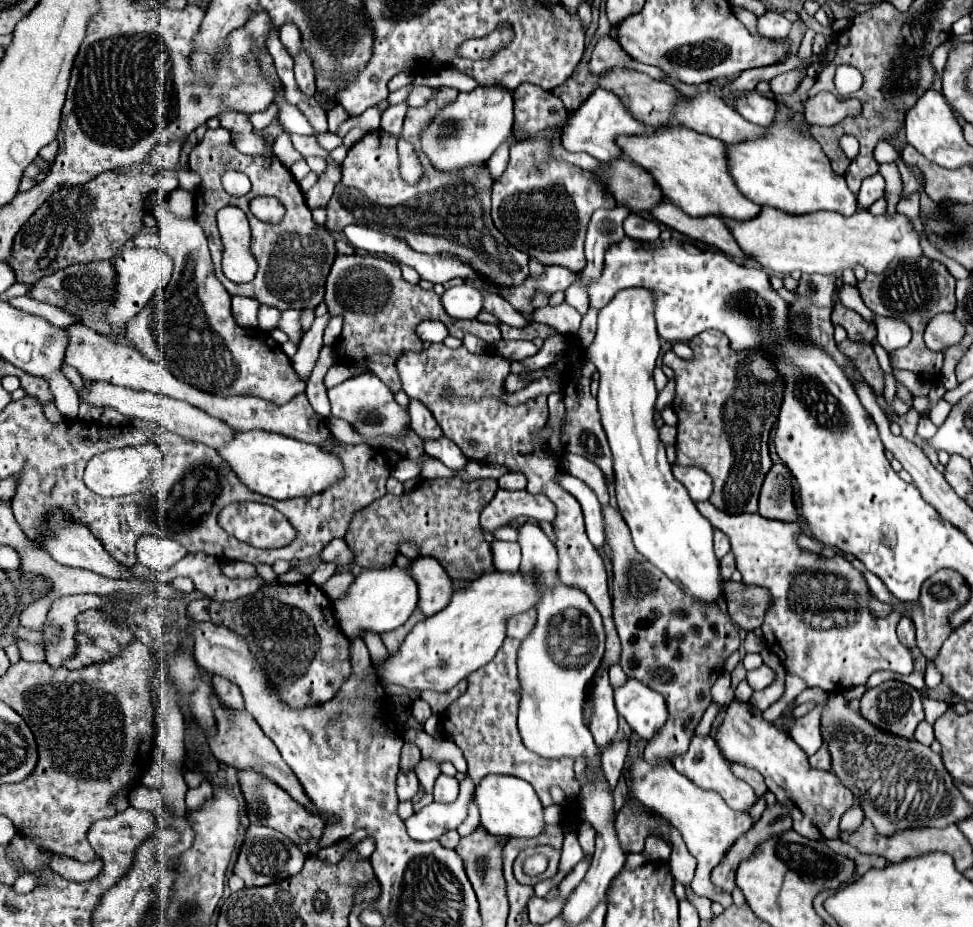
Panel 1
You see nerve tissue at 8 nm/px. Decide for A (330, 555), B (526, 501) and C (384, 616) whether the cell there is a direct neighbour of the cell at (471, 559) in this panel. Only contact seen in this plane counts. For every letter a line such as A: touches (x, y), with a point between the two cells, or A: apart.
A: touches (351, 548)
B: touches (484, 508)
C: touches (378, 567)

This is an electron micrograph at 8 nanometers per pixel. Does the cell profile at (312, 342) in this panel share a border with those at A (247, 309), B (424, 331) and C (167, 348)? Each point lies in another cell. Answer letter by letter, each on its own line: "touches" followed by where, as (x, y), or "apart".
A: apart
B: apart
C: touches (295, 371)

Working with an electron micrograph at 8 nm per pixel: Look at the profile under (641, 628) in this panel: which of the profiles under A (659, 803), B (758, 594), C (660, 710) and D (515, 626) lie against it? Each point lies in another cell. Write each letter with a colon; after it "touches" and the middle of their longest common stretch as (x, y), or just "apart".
A: touches (654, 764)
B: touches (730, 617)
C: touches (664, 699)
D: apart

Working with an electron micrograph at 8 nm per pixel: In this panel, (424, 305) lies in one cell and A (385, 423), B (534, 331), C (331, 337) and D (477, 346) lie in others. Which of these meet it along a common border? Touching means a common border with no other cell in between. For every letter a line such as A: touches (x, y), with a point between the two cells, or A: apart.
A: touches (379, 378)
B: touches (500, 331)
C: touches (341, 327)
D: touches (477, 337)

